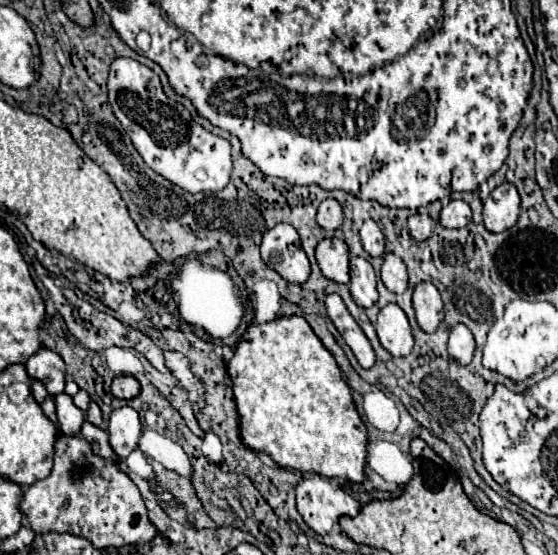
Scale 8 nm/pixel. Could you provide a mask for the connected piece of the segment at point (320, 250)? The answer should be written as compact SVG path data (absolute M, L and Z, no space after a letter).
M325 238L317 244L317 264L325 278L347 284L349 282L349 248L339 238Z

